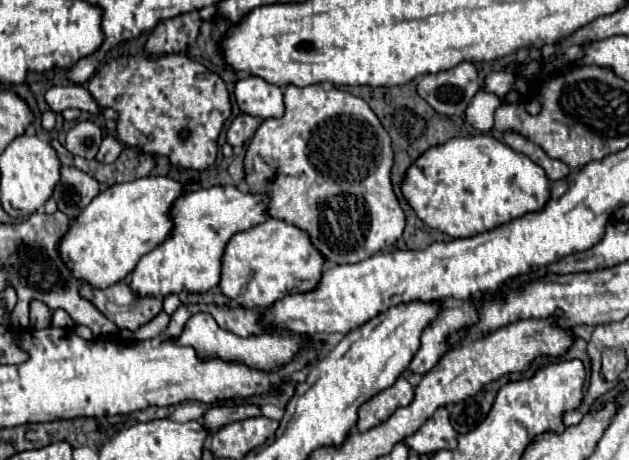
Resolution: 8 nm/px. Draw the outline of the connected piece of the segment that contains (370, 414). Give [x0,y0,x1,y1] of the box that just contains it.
[357,376,413,432]

